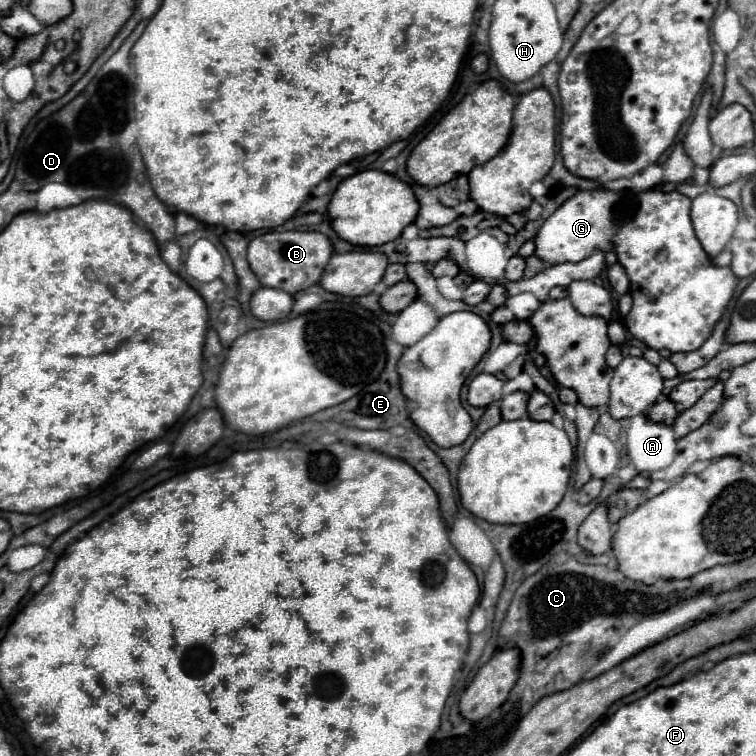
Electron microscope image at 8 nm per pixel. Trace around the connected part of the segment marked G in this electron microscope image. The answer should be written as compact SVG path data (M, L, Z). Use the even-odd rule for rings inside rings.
M659 188L653 190L579 190L575 196L565 200L539 228L535 236L535 254L547 264L561 262L581 262L593 254L593 250L609 252L613 250L619 258L619 264L625 268L631 280L631 298L633 308L625 318L627 330L649 348L661 350L667 348L671 352L693 352L703 346L703 342L711 336L715 324L725 314L733 292L739 284L739 278L733 274L731 266L715 266L713 260L705 254L701 242L695 236L691 224L691 198L673 190L663 192Z

